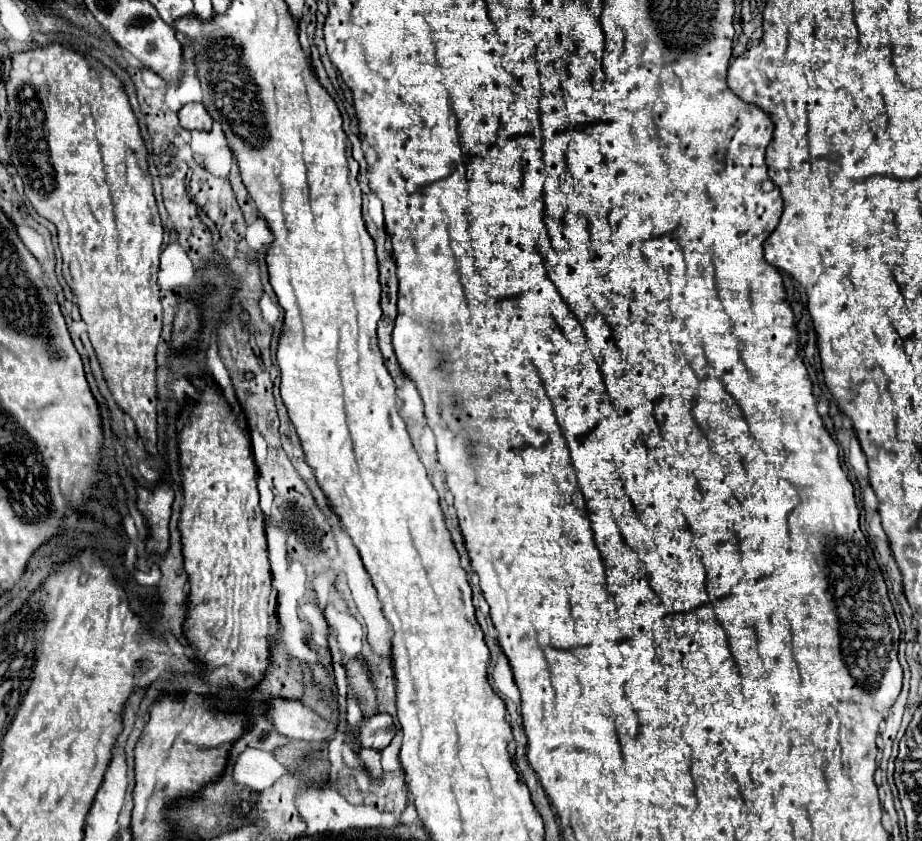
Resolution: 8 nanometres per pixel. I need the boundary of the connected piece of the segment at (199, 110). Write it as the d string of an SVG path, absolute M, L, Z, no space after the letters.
M184 104L178 112L180 126L186 130L210 130L212 118L208 116L206 108L202 104Z

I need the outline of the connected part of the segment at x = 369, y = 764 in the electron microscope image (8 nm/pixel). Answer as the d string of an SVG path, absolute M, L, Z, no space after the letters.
M364 748L364 750L360 750L358 758L364 762L366 770L368 770L372 776L380 776L380 774L382 774L382 766L380 766L380 752L370 750L370 748Z

